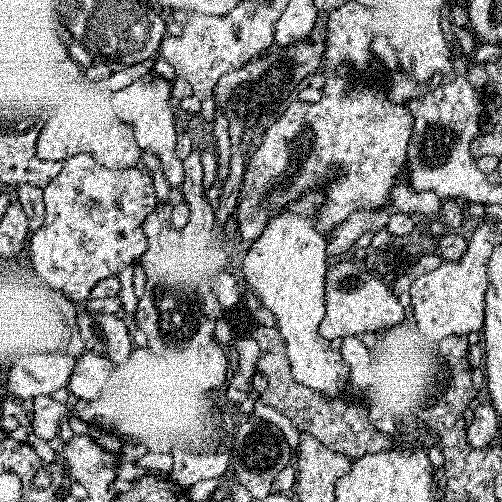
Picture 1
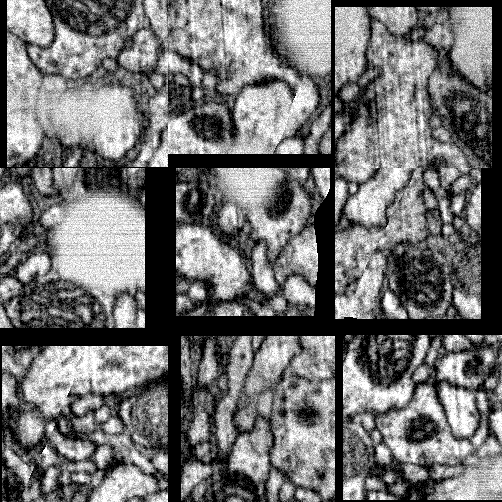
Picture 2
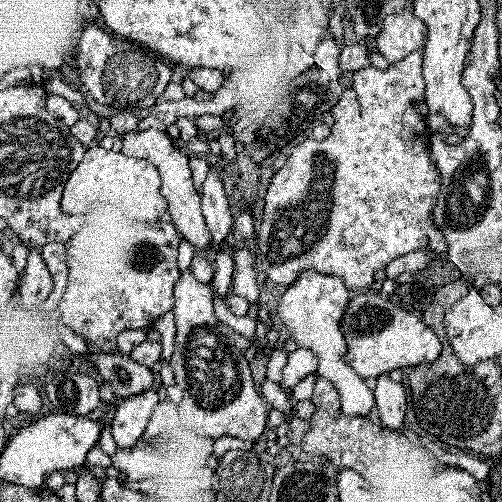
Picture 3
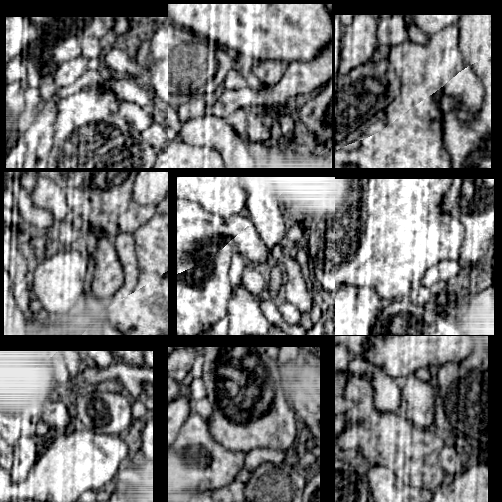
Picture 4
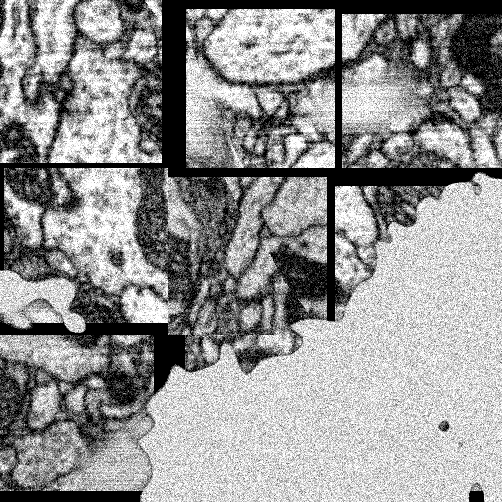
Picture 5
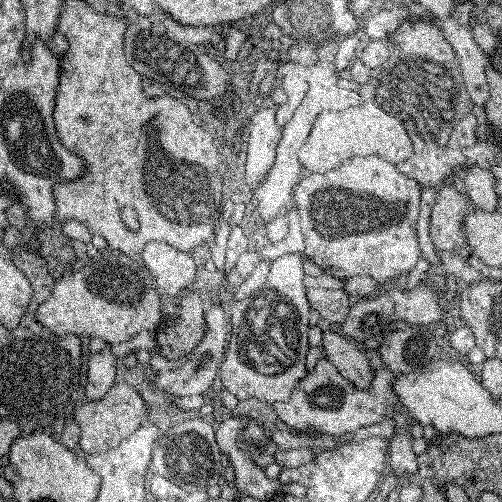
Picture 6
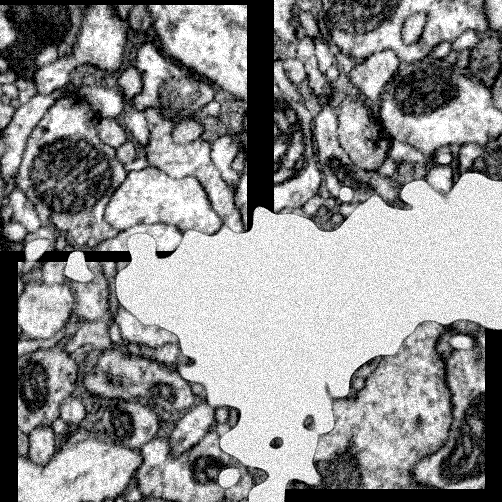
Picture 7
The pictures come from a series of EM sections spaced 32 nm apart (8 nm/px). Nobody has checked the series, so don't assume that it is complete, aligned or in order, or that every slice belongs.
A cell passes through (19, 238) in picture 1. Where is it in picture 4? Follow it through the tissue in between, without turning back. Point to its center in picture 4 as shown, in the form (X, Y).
(108, 274)

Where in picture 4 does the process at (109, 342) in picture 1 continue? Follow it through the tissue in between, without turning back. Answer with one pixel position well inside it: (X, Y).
(147, 385)

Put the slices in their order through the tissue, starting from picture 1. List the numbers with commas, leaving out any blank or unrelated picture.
1, 2, 3, 4, 5, 6, 7

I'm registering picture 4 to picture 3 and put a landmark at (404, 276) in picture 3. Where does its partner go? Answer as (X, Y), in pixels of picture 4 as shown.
(439, 284)

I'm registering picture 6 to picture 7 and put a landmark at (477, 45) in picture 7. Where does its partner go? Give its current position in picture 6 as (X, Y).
(66, 237)

